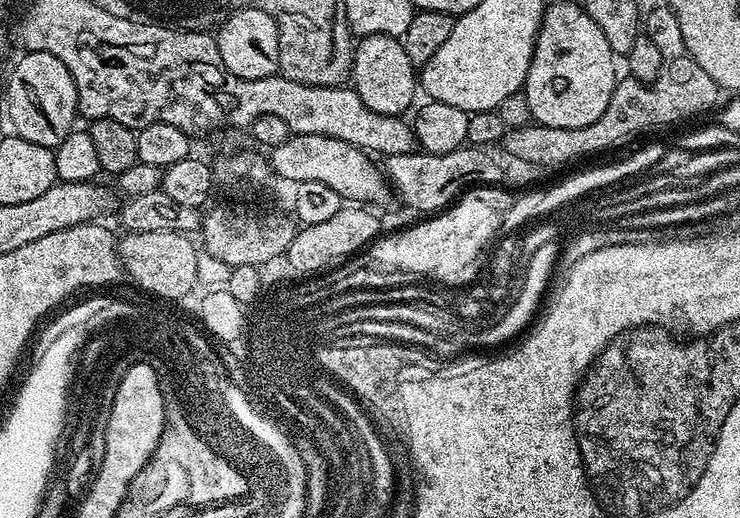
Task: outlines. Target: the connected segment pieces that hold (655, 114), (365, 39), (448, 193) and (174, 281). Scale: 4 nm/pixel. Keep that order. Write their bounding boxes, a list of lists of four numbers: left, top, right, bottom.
[[502,6,722,170],[350,34,418,116],[383,145,505,214],[118,232,198,296]]

